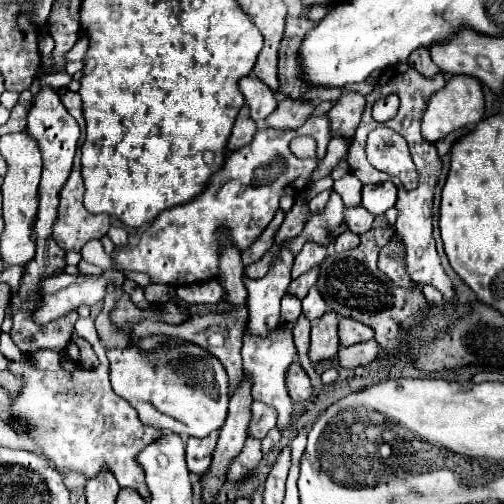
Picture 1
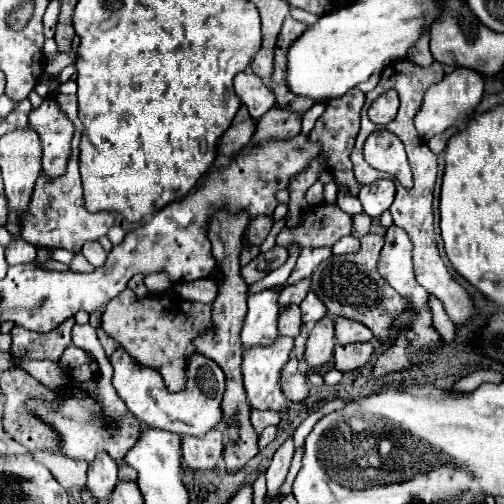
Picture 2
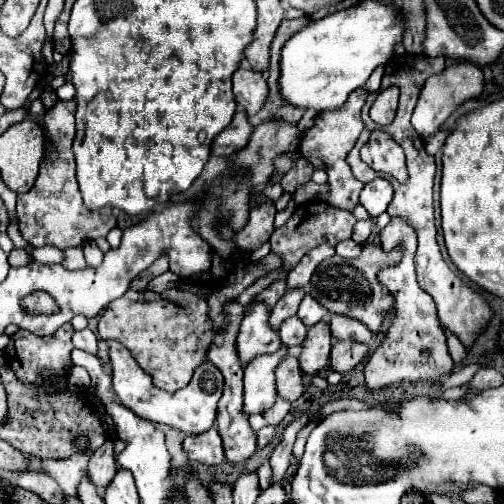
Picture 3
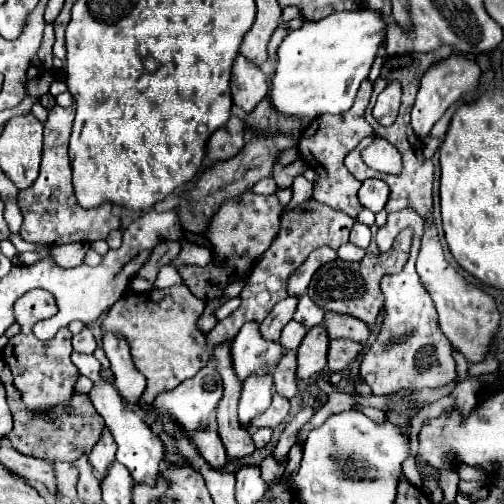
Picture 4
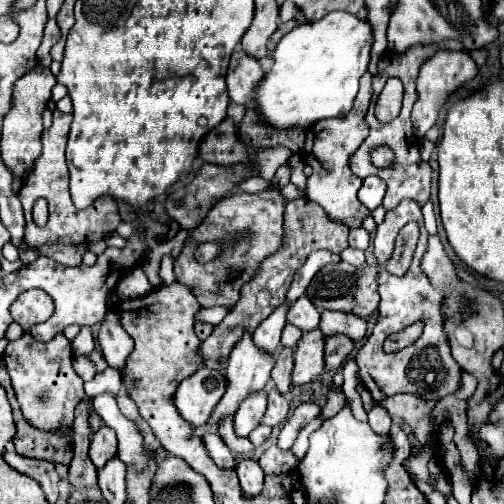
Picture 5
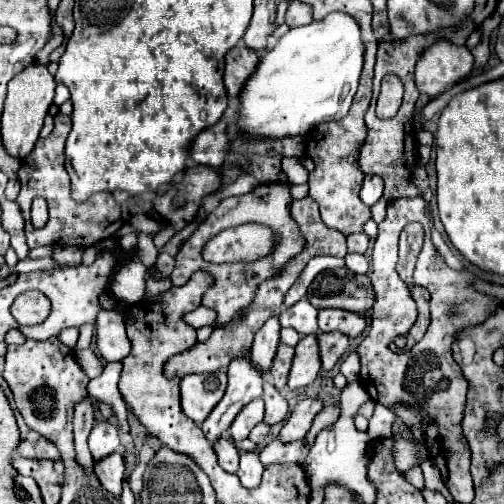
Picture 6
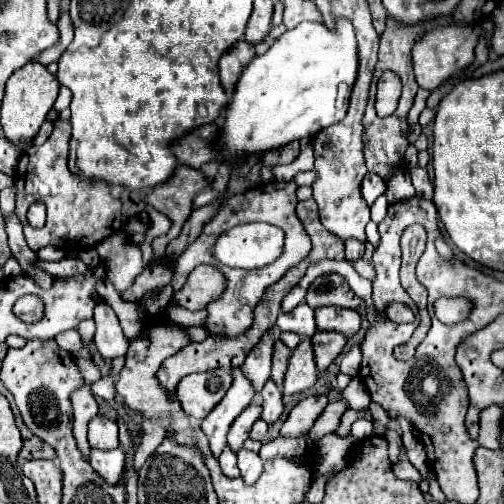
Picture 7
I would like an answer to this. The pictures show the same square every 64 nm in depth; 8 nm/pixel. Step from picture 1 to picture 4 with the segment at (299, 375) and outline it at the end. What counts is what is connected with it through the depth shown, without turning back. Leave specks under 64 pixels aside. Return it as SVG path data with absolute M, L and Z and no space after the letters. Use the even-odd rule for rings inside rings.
M286 350L272 372L276 392L284 398L292 398L296 394L296 354Z

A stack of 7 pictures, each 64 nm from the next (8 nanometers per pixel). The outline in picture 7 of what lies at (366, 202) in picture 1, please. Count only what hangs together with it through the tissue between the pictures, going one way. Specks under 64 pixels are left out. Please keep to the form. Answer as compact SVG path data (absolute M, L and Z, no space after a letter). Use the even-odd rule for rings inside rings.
M368 172L364 176L364 180L362 180L362 196L364 196L364 200L368 204L374 204L374 200L378 196L382 196L384 190L386 190L386 184L384 184L384 180L380 176L376 176L372 172Z

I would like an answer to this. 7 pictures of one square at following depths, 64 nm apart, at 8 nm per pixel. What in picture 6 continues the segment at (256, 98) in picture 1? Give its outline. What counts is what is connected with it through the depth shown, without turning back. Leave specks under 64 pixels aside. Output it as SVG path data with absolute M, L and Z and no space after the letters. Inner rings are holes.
M238 44L228 52L224 66L224 86L230 96L240 94L242 84L252 74L256 64L258 64L256 52L250 52L250 48L246 48L244 44Z

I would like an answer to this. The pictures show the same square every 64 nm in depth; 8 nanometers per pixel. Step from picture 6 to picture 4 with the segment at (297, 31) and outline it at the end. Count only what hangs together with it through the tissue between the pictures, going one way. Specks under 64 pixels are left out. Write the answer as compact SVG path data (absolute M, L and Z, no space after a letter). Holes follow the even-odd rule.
M362 8L360 12L332 12L318 22L306 22L302 28L292 30L278 48L276 72L270 80L268 102L282 116L316 118L324 114L342 114L352 108L360 82L368 76L368 70L376 58L378 46L386 38L386 20L378 12Z

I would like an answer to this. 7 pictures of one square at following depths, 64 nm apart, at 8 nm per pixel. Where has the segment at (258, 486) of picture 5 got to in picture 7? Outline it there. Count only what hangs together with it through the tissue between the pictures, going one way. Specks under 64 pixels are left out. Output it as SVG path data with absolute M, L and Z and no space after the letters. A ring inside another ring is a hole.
M242 448L238 454L238 468L242 472L244 482L254 484L256 478L260 478L260 474L262 474L262 458L256 452Z

